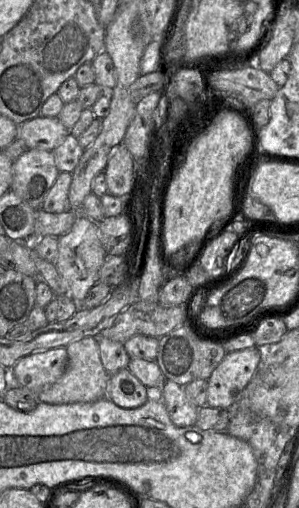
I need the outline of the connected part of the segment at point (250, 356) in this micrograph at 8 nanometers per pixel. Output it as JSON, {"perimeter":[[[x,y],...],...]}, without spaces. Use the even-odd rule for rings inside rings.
{"perimeter":[[[254,346],[226,353],[208,378],[207,405],[227,409],[248,385],[260,363],[260,348]]]}

